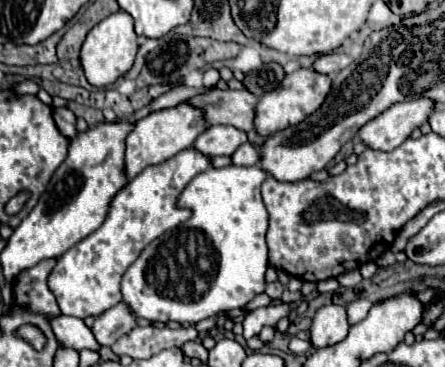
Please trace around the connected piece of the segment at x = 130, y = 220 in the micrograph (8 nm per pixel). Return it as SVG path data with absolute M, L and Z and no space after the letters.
M191 147L161 165L143 169L135 179L131 179L129 185L111 201L111 209L103 225L63 253L49 275L49 289L55 293L61 313L79 319L99 317L123 301L119 283L125 269L153 239L191 217L191 211L179 207L177 199L187 183L209 167L211 159Z

